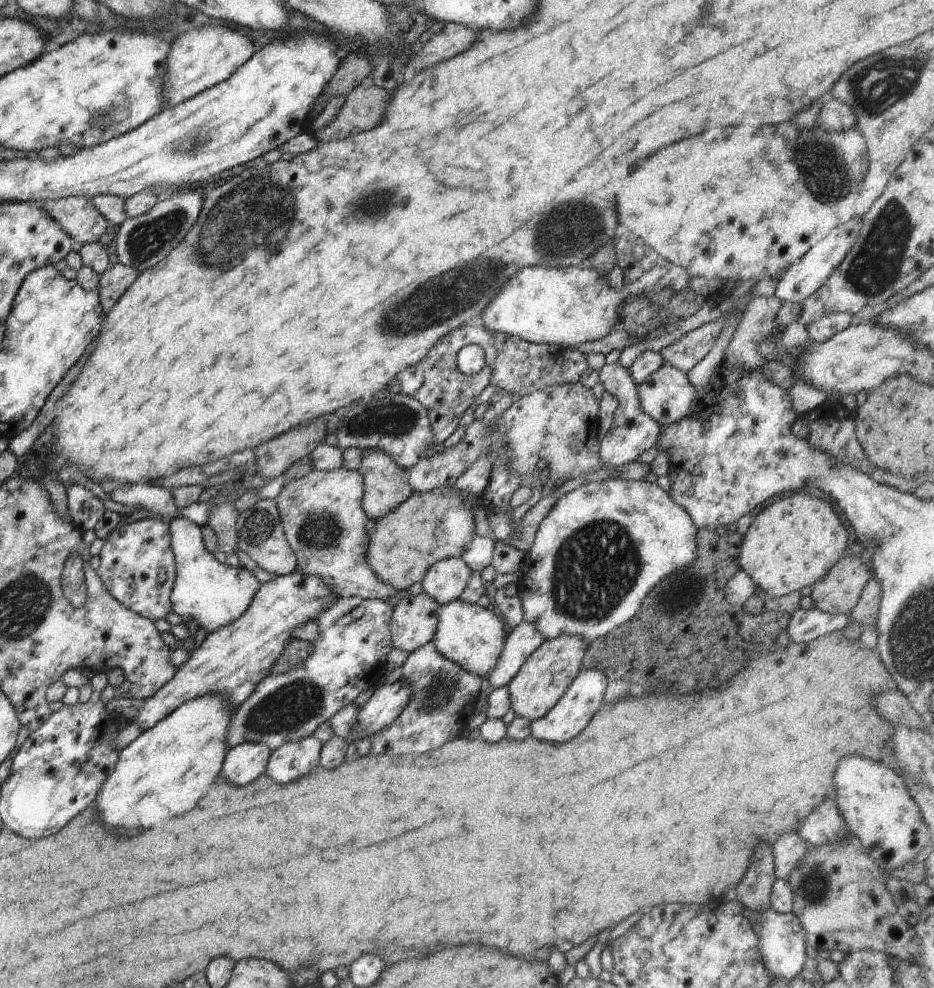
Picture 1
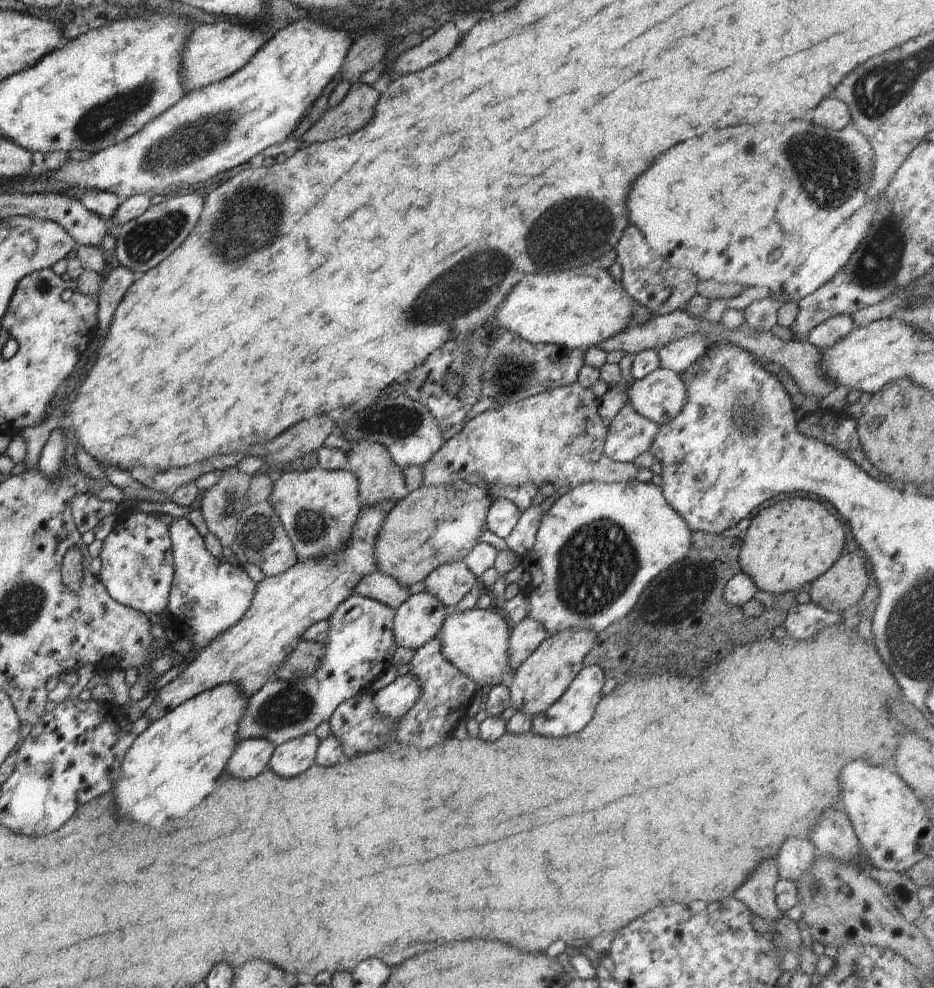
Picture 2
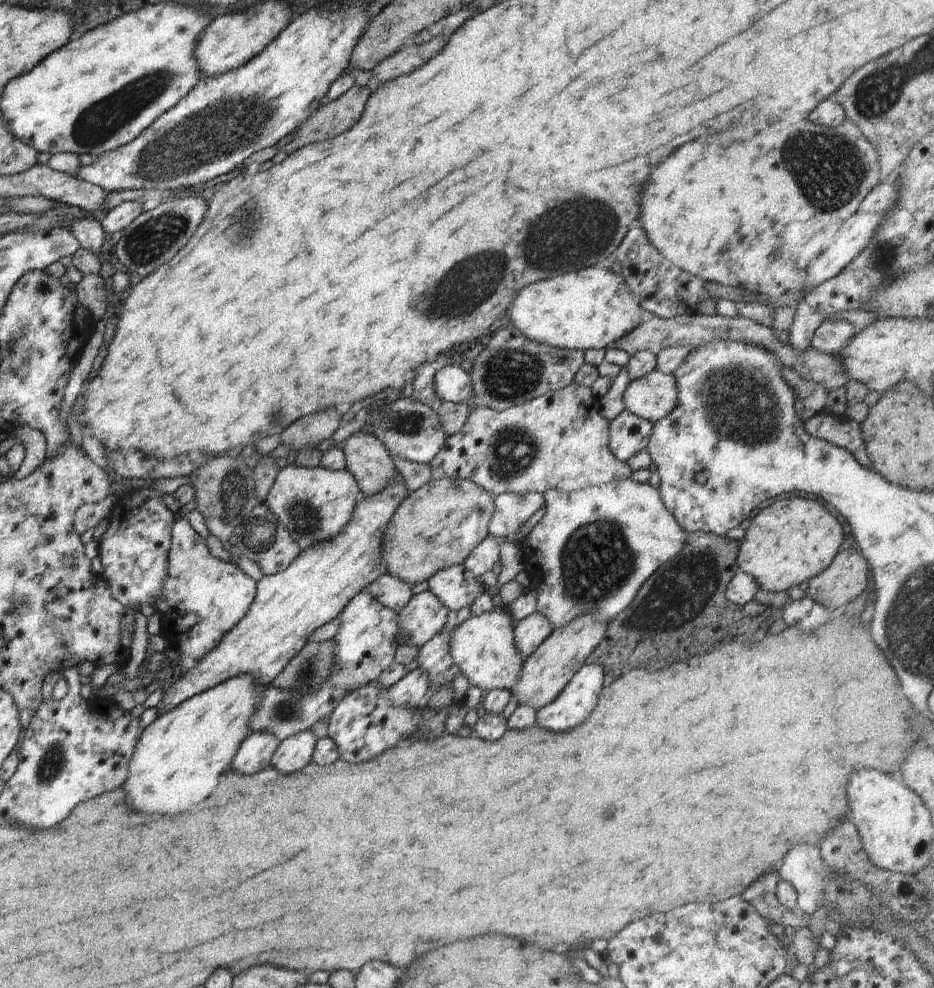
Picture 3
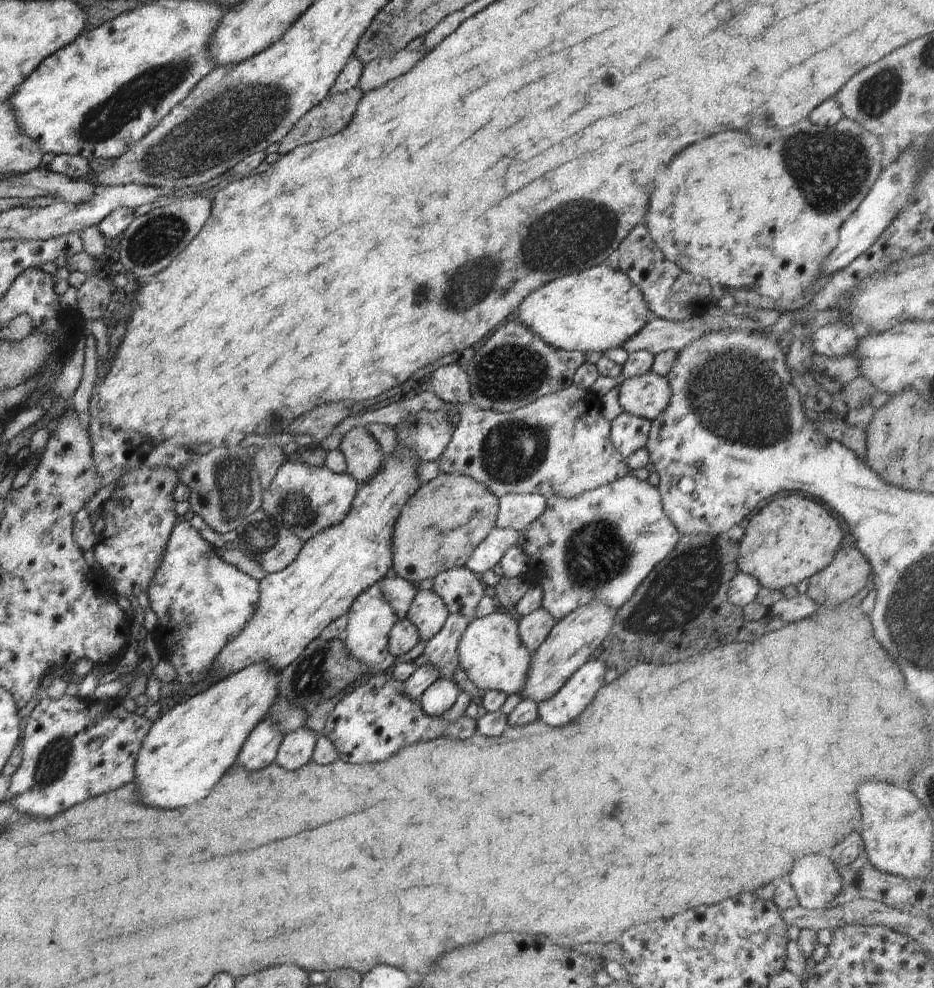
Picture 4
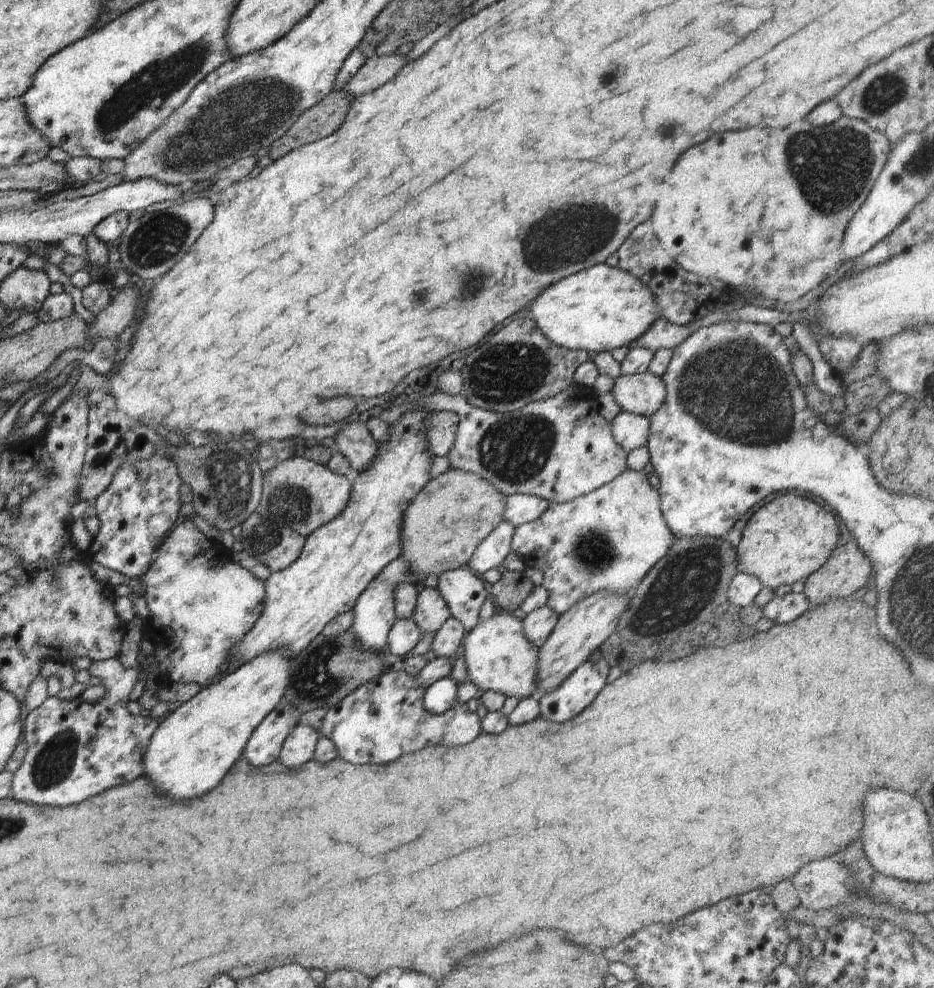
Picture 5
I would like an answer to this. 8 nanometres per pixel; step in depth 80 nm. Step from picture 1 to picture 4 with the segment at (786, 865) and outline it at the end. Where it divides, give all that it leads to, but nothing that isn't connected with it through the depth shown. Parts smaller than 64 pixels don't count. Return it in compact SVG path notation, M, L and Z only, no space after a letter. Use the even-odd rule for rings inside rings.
M824 854L803 856L794 863L792 870L785 876L784 880L790 883L792 888L795 888L800 906L809 911L829 909L828 905L840 895L842 888L842 879L836 865Z

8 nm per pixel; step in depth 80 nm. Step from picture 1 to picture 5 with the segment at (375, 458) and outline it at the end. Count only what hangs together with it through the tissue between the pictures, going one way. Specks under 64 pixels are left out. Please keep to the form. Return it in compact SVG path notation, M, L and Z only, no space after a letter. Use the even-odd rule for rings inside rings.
M356 418L348 420L332 437L335 442L334 449L350 461L357 473L373 461L379 447L366 424L360 423Z

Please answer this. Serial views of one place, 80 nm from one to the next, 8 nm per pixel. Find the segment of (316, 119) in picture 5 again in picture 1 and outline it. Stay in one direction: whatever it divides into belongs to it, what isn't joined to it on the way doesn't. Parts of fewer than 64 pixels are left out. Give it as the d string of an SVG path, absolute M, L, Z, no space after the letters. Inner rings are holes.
M367 82L354 87L346 96L342 108L333 121L311 132L320 143L341 141L374 128L391 97L390 91Z

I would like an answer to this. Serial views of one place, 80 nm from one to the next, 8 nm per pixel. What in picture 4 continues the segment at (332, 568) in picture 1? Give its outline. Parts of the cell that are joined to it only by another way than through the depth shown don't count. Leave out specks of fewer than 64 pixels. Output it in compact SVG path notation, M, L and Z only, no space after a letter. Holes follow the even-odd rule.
M296 456L286 460L276 471L272 482L261 494L261 508L279 521L302 542L321 530L342 522L353 505L359 484L348 473L335 473L328 467L315 467L296 462ZM398 576L392 578L384 577L380 582L383 597L388 601L397 617L399 619L406 618L418 591L416 584L409 583Z

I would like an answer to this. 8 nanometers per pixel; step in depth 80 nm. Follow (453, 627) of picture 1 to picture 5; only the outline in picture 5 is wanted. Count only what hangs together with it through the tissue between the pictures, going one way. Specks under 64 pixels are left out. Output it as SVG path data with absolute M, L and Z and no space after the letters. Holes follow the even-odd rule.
M502 612L494 615L487 621L480 621L469 632L464 642L465 660L467 666L468 678L479 688L484 691L496 691L503 694L506 698L515 696L516 698L525 699L528 697L537 697L537 660L539 657L539 648L526 638L523 631L522 618L520 614Z

